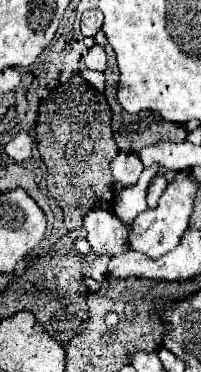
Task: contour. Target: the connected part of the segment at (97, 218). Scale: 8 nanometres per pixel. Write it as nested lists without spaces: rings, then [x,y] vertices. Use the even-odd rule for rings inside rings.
[[[89,209],[83,227],[95,253],[119,255],[129,237],[129,227],[125,227],[109,209]]]

